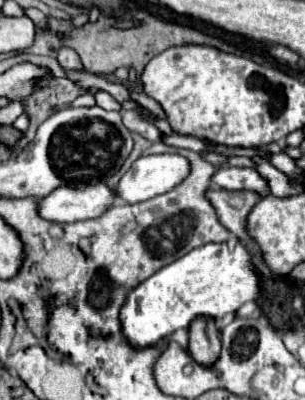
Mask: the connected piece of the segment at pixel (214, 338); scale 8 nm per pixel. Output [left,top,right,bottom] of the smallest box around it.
[189,321,221,367]

